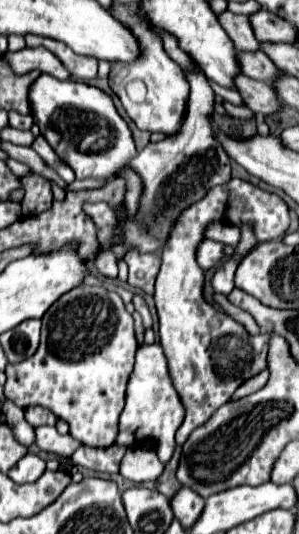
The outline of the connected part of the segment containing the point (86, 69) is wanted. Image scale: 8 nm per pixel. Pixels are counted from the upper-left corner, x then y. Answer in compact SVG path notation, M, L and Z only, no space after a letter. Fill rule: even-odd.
M26 33L26 47L46 47L48 51L52 51L54 55L58 55L58 59L62 61L62 65L70 71L70 75L74 79L82 79L82 81L90 81L98 77L98 61L94 61L92 57L78 57L72 49L66 47L66 43L56 41L56 39L48 39L48 37L40 37L40 35L32 35Z

